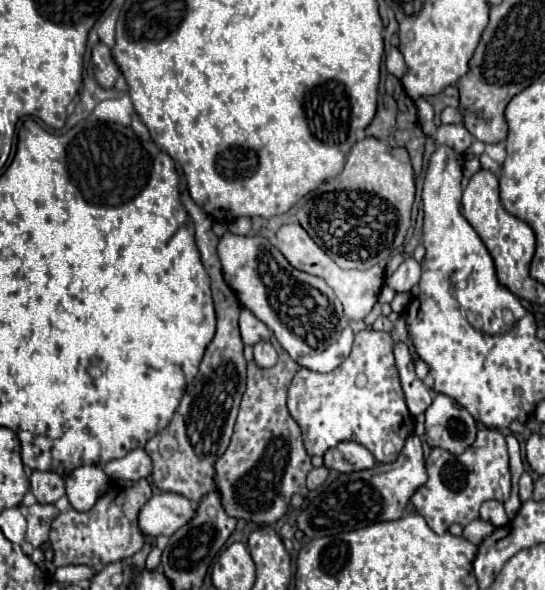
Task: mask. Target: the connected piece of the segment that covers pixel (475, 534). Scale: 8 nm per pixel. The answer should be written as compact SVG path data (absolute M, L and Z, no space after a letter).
M476 519L476 521L472 521L472 523L468 523L468 525L464 527L464 537L466 537L470 543L480 545L480 541L482 541L484 537L488 537L494 529L496 529L496 527L494 527L492 523L482 521L482 519Z

